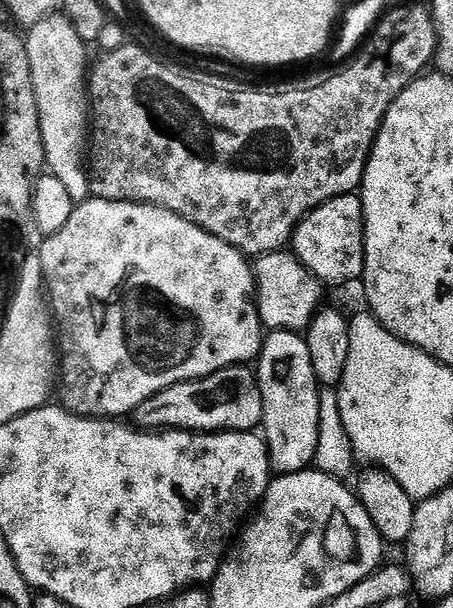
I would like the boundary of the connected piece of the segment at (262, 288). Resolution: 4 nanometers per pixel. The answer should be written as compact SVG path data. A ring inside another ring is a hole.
M289 250L268 252L266 256L256 257L255 275L257 277L257 309L261 311L262 325L266 329L278 332L304 333L322 307L321 291L323 291L323 285L321 281L307 270L307 266L303 266L299 257L294 256Z

